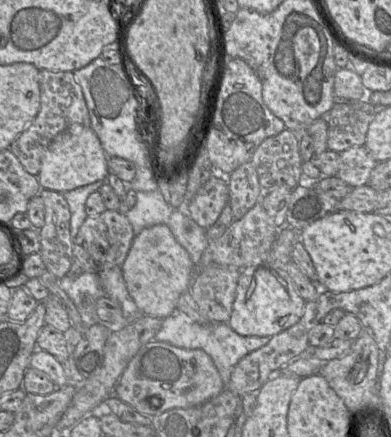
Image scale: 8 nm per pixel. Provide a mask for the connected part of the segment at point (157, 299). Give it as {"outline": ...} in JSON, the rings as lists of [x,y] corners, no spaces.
{"outline":[[[165,224],[144,228],[139,234],[135,235],[121,268],[127,291],[139,310],[144,315],[160,319],[167,318],[177,311],[177,301],[180,295],[190,289],[191,282],[196,274],[196,268],[189,253],[176,241]]]}

